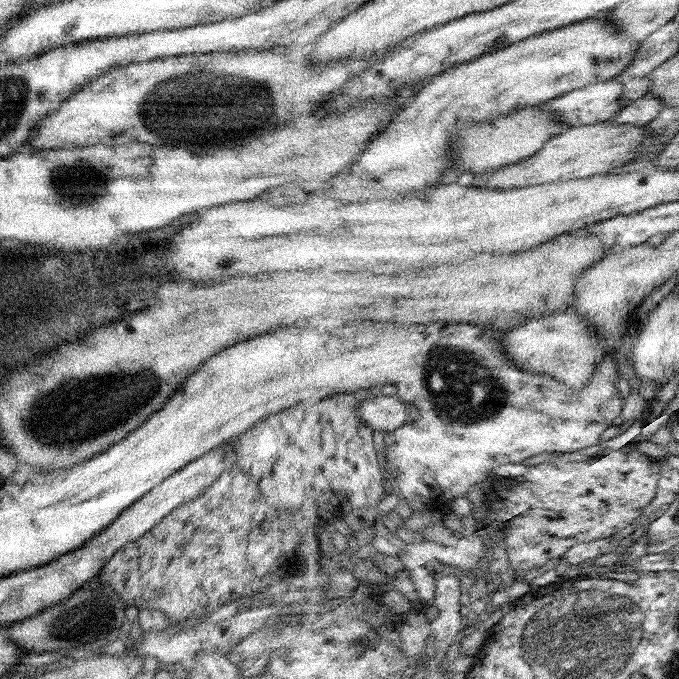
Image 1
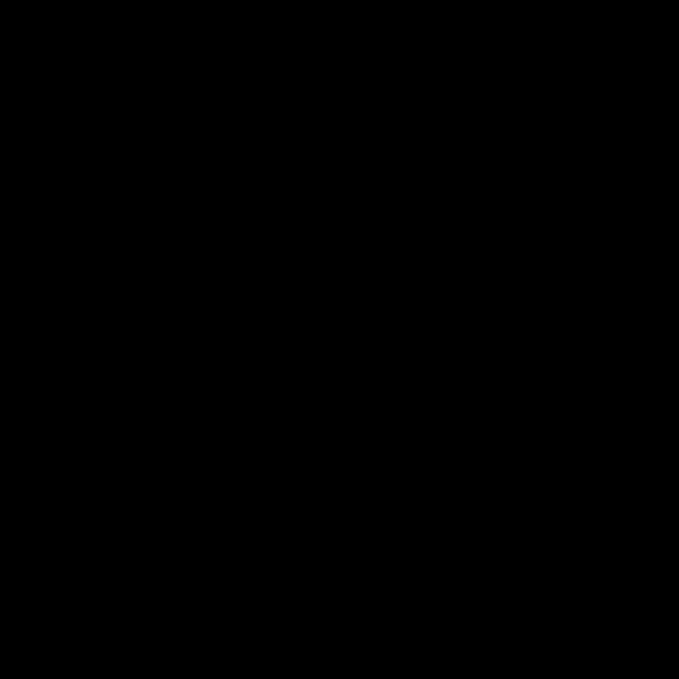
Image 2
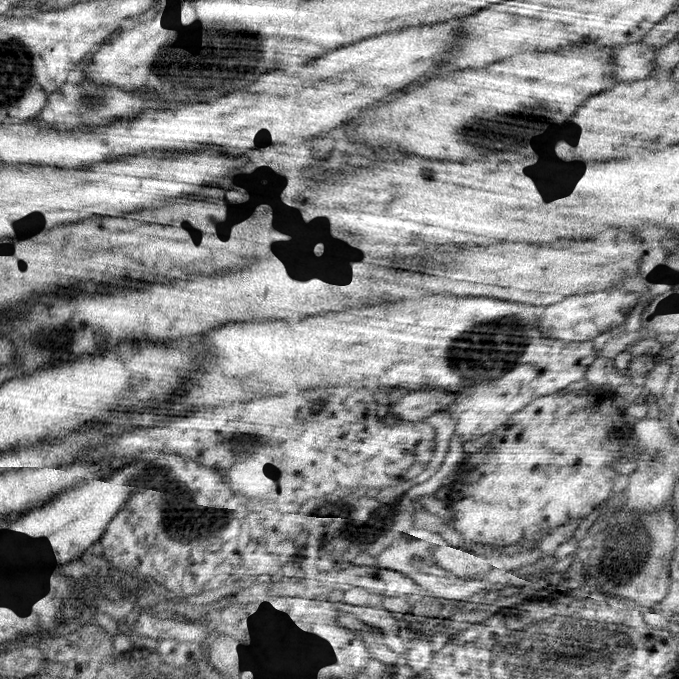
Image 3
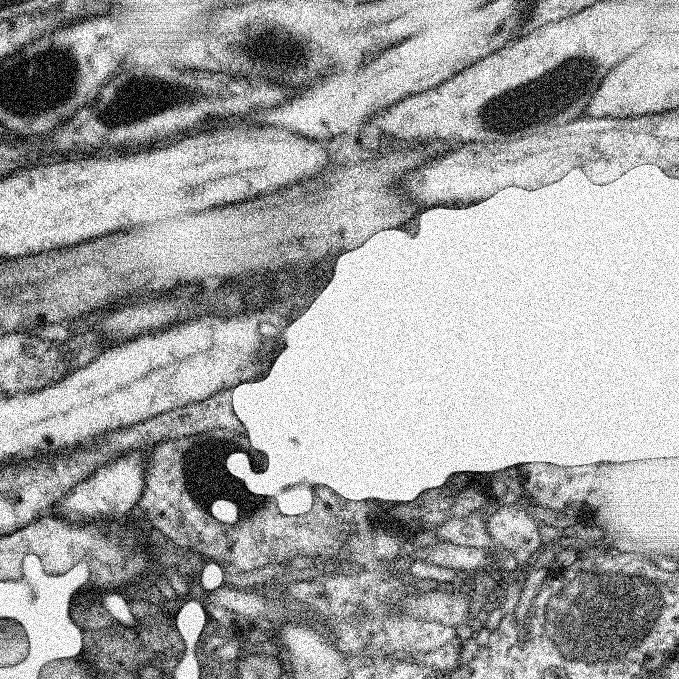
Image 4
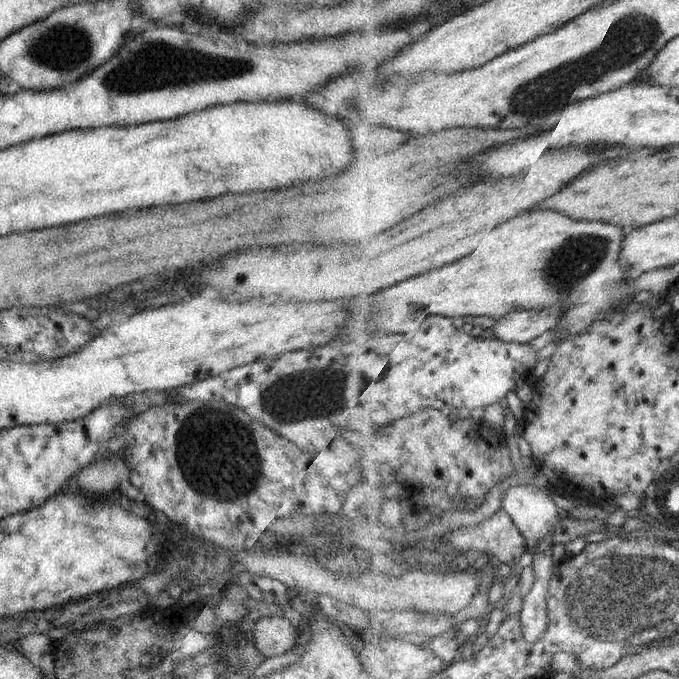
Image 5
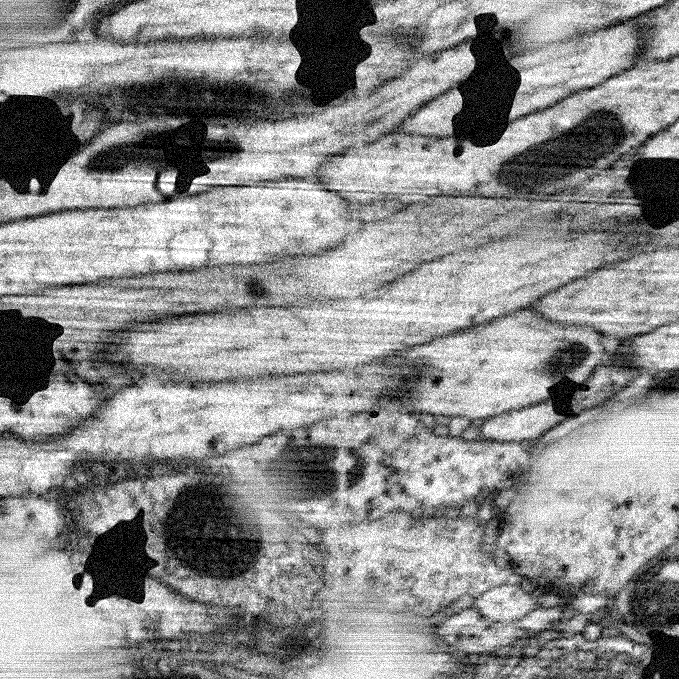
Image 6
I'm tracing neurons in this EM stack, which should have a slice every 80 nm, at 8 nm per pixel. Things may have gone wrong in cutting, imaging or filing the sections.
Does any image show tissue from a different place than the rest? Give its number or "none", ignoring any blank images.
none

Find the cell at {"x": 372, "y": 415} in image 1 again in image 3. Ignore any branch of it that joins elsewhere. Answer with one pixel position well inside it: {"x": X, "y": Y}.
{"x": 416, "y": 406}

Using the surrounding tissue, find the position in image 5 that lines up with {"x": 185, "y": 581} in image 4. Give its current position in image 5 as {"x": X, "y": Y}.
{"x": 178, "y": 567}

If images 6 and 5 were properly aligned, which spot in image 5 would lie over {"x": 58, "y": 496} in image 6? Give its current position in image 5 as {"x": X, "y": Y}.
{"x": 80, "y": 424}

